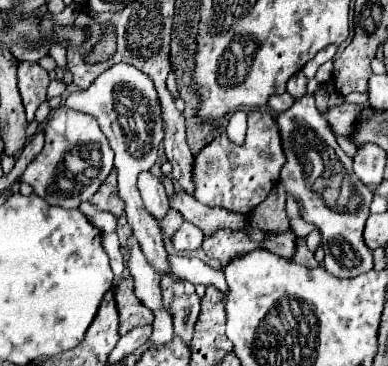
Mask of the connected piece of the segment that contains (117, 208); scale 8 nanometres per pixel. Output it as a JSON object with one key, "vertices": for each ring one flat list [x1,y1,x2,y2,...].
{"vertices":[[111,172,111,174,107,176,107,182,103,182,103,186,95,192,95,196,91,198,91,202,93,202,99,210,107,210,107,212,113,212,115,216,121,216,121,214,123,214,123,200,119,198,115,178,117,178,117,174]]}

